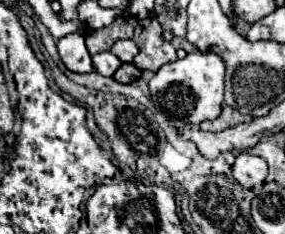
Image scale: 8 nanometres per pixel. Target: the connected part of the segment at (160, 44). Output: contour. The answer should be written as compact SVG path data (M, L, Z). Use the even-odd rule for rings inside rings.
M154 16L138 20L138 26L136 26L132 40L140 50L134 56L132 64L142 72L144 70L156 72L160 66L174 62L178 58L176 48L162 38L162 28Z

